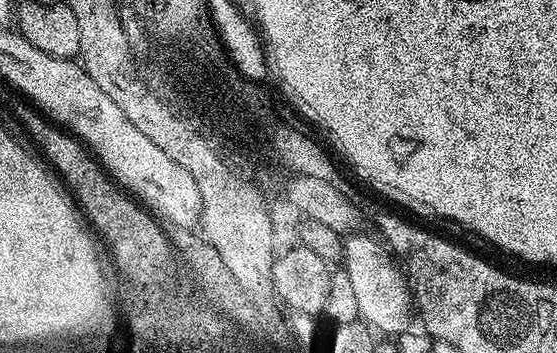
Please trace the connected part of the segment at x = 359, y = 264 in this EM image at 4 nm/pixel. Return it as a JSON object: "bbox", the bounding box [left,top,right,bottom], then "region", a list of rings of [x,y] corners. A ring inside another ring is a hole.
{"bbox":[343,237,413,335],"region":[[[347,237],[343,241],[343,269],[353,296],[357,298],[359,316],[372,330],[402,335],[412,328],[413,298],[406,276],[382,240],[371,237]]]}

